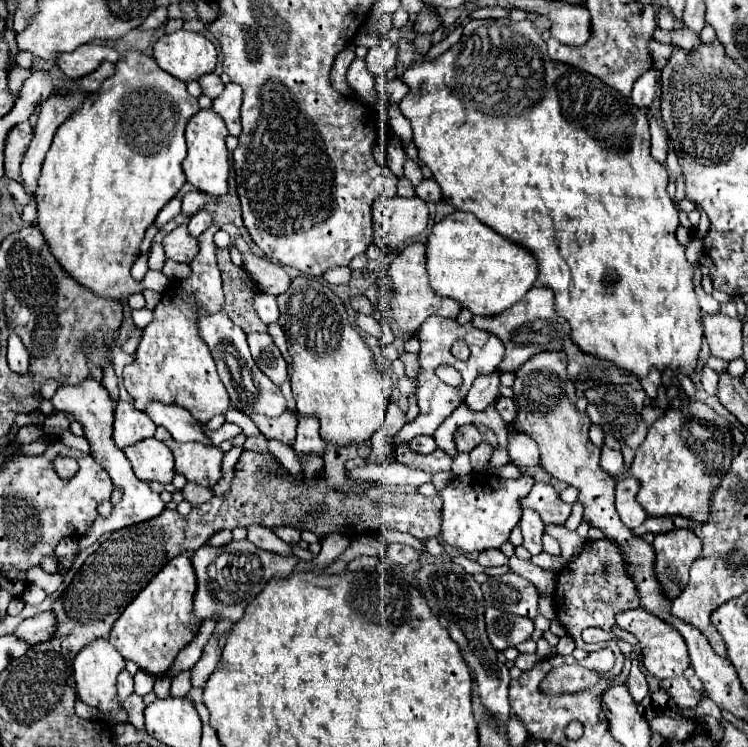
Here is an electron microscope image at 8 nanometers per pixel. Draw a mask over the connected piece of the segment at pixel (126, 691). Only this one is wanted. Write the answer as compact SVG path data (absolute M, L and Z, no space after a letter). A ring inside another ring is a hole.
M122 669L120 677L118 677L118 697L120 697L120 701L124 701L132 691L134 691L132 675L126 669Z

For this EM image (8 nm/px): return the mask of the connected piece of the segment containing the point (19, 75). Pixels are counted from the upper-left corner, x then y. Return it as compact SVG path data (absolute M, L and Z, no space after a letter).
M14 67L14 69L10 71L10 89L12 89L12 93L14 93L16 97L18 97L18 93L20 93L22 85L24 85L24 81L26 81L30 75L32 75L32 69Z

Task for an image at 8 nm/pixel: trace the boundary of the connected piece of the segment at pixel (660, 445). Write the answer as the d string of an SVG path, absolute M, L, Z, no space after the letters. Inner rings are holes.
M688 401L682 407L670 407L664 411L660 419L652 423L648 429L648 435L640 449L636 451L632 471L630 475L638 479L640 489L636 495L636 501L644 507L644 511L650 517L666 517L666 515L678 515L686 517L698 523L706 523L710 519L710 503L714 489L720 487L720 481L724 473L728 473L732 463L732 433L728 423L716 415L706 403L702 401Z

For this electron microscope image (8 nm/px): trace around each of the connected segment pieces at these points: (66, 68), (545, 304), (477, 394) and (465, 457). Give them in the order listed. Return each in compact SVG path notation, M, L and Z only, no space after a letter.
M80 45L72 53L58 55L58 67L64 71L68 79L80 79L98 69L98 65L106 59L116 63L120 59L120 53L116 49L100 45Z
M532 287L522 297L522 301L518 301L516 305L512 305L512 309L506 309L496 317L472 317L472 325L476 329L496 335L504 343L506 355L504 361L498 365L498 375L514 373L524 361L528 361L536 353L560 351L564 341L568 339L568 321L558 317L558 313L554 311L554 295L550 289L544 287Z
M496 373L488 377L478 377L470 387L464 405L472 411L484 411L498 397L498 387L500 387L500 379L496 377Z
M458 453L453 460L451 471L456 476L464 476L472 471L468 453Z

